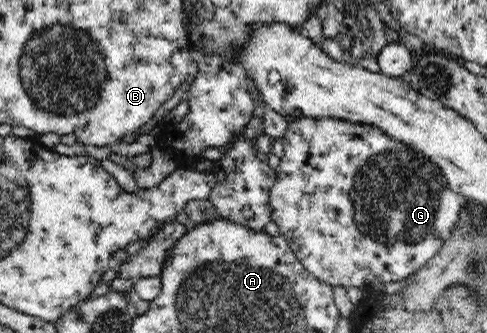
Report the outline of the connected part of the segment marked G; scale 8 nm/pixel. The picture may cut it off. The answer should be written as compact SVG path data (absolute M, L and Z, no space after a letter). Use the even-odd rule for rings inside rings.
M303 117L288 124L287 133L283 136L283 148L281 164L276 174L277 180L269 194L272 222L277 224L280 235L287 240L289 248L308 272L332 287L378 288L383 283L397 282L406 278L419 267L425 266L441 250L442 244L445 244L457 227L461 204L465 204L466 199L450 189L445 175L437 164L422 153L416 152L408 144L385 135L373 124L351 124L333 118Z

